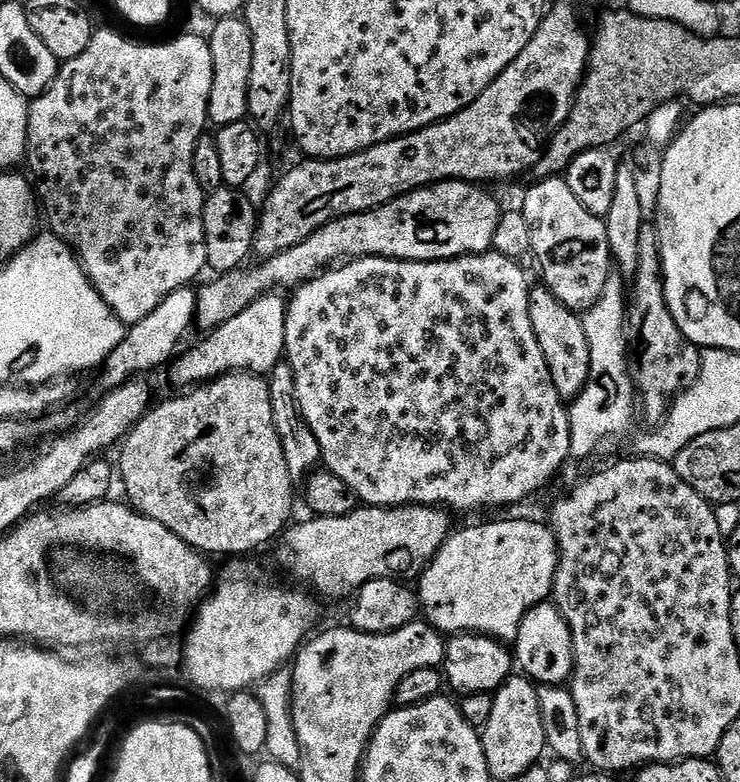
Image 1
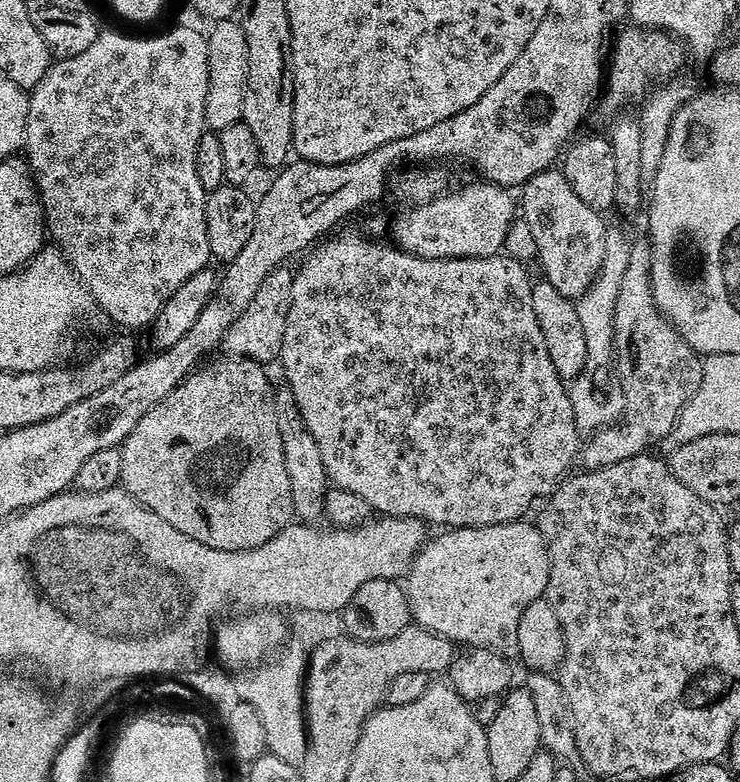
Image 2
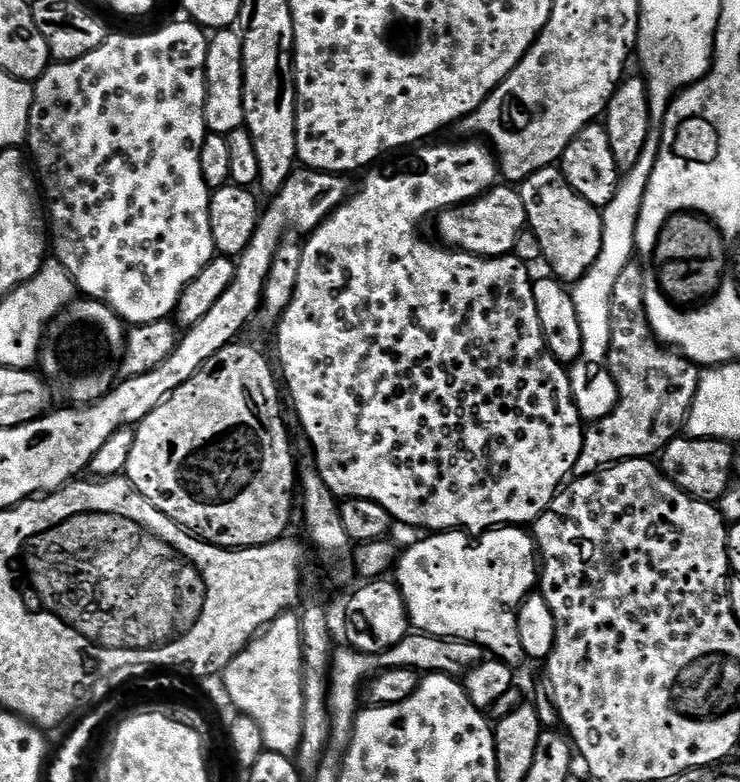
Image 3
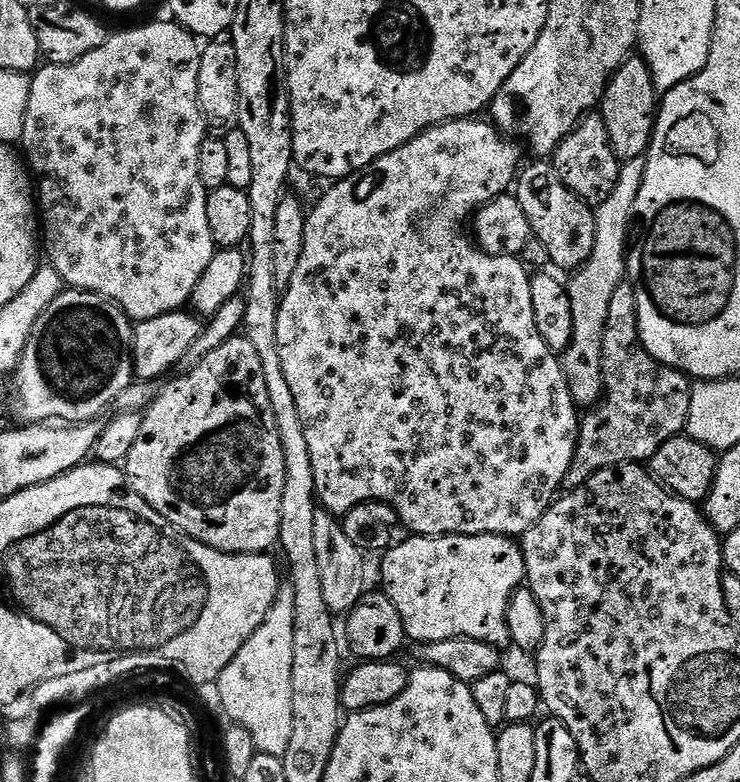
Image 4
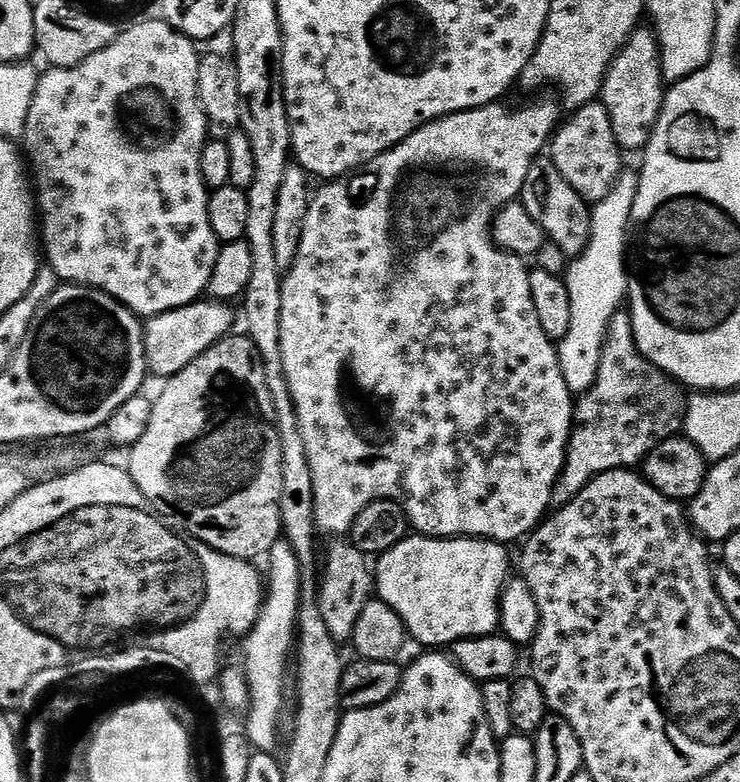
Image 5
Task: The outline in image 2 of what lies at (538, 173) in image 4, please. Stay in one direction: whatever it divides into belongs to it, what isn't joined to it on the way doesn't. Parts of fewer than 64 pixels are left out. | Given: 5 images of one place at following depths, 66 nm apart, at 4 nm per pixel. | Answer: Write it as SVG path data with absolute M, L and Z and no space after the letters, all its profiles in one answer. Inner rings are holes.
M549 170L538 174L536 177L530 181L529 184L525 184L522 189L522 195L524 195L524 200L522 196L522 218L526 222L530 222L530 226L534 229L534 235L536 241L538 242L538 254L540 255L538 264L539 267L544 267L543 279L550 285L554 286L554 290L558 290L558 294L562 294L567 300L578 302L585 296L586 293L594 286L594 282L600 276L600 271L602 270L602 262L606 258L606 250L608 249L608 237L610 235L610 229L604 225L605 217L601 213L596 212L591 209L586 202L582 202L578 194L571 188L570 182L567 180L563 171L560 170Z

